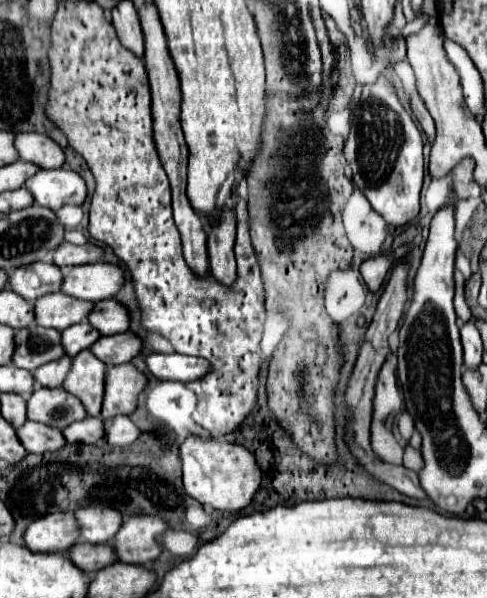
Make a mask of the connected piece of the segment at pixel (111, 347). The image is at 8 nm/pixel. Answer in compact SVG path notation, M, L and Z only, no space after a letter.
M131 331L101 337L93 347L91 353L99 357L107 365L121 365L129 363L133 357L137 357L143 351L143 339Z

